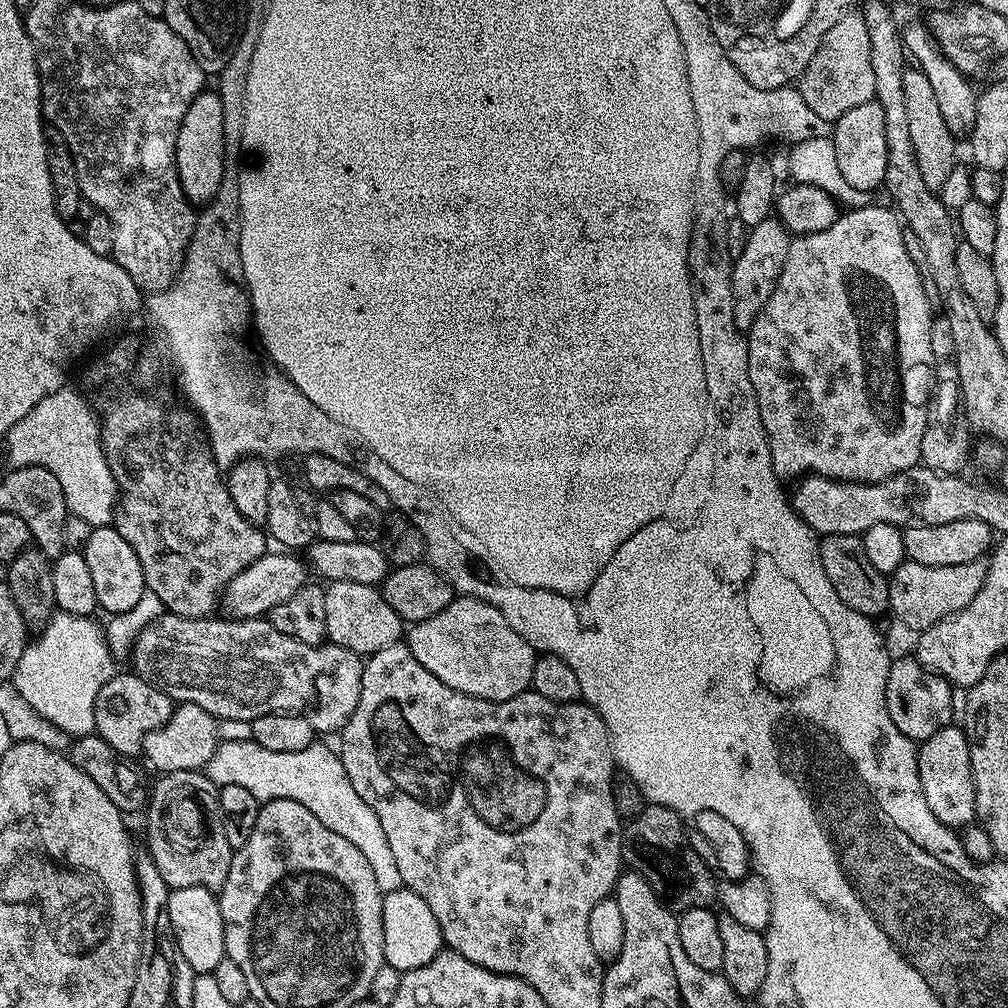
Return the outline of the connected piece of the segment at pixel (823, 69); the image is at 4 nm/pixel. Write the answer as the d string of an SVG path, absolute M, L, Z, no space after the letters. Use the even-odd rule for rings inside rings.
M853 10L842 14L830 30L826 30L826 38L818 46L814 58L810 58L810 66L800 76L798 87L806 106L830 121L842 118L846 110L854 110L854 106L862 106L862 102L873 99L874 66L870 66L870 30L866 30L866 22L859 11Z

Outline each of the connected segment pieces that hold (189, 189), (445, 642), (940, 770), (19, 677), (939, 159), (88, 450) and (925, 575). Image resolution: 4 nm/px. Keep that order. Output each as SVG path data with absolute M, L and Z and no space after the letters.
M205 90L188 101L188 109L176 135L176 169L178 170L178 178L182 182L182 190L193 205L203 206L215 198L218 186L222 186L222 178L224 177L224 115L222 114L222 98L219 91Z
M457 595L430 618L411 625L406 632L406 643L414 658L418 658L418 662L422 662L422 666L438 678L438 682L446 682L446 686L462 694L483 700L509 700L529 691L538 655L536 649L528 645L526 636L510 630L510 622L506 622L504 613L484 600L477 600L475 596Z
M949 726L923 740L916 754L916 773L922 794L926 798L926 806L930 806L938 822L942 822L947 828L962 830L976 820L970 746L963 727Z
M84 618L79 621L80 636L40 636L31 641L24 649L22 658L18 658L14 683L18 694L42 718L46 718L54 727L60 728L69 737L89 735L95 729L94 702L98 698L98 690L114 674L114 657L108 649L105 629L95 624L95 619Z
M905 67L902 74L902 94L906 94L906 119L910 125L910 139L914 145L914 155L918 157L918 171L922 173L926 186L930 186L932 192L939 193L940 187L946 183L946 177L950 175L950 170L958 167L957 137L950 134L950 129L946 126L946 121L942 118L938 107L934 89L920 68Z
M65 386L42 398L4 437L8 466L50 470L62 486L69 513L83 518L84 512L92 512L86 522L93 527L107 527L119 501L119 488L100 441L100 425L97 413L95 416L85 398L72 386Z
M905 559L888 577L888 607L913 634L919 634L947 616L961 612L974 600L986 582L988 560L962 562L962 566L922 566L922 562Z

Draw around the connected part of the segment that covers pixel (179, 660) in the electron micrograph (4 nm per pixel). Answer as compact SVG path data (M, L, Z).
M171 614L157 617L133 642L130 655L131 671L150 682L150 686L162 690L162 694L169 696L173 702L194 702L194 706L202 706L202 710L215 716L217 721L251 721L254 718L262 718L262 714L293 712L304 716L317 734L336 734L343 729L350 714L354 714L354 706L358 706L358 694L364 673L364 660L361 657L331 642L318 645L298 642L298 638L290 638L274 630L267 618L216 619L191 620Z

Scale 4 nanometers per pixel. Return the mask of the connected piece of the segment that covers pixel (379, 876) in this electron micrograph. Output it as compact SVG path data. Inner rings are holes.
M252 740L220 742L210 758L206 775L208 781L217 786L242 786L261 802L282 798L302 802L302 806L306 806L322 826L340 832L346 842L351 842L366 857L381 893L398 890L402 887L396 880L398 866L394 863L390 842L386 842L382 822L378 822L378 814L374 814L374 810L358 798L354 786L350 786L350 778L346 778L339 755L320 743L314 742L306 746L306 750L294 750L294 754L278 754L278 750L262 750L262 746Z

